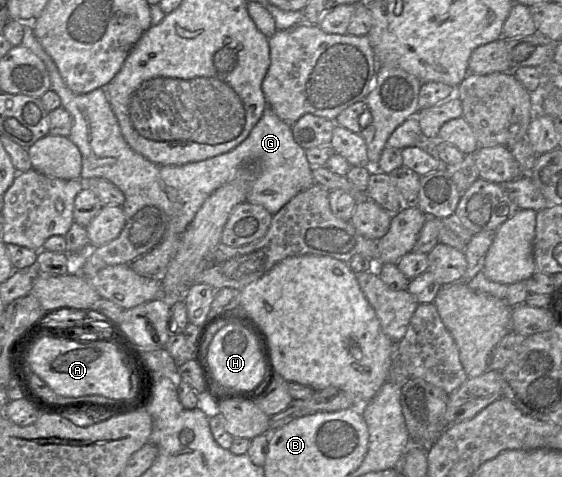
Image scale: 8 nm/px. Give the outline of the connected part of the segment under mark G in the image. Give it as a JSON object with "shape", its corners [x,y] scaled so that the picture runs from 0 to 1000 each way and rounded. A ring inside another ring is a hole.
{"shape":[[[43,48],[36,94],[52,103],[78,132],[89,161],[89,189],[103,197],[109,224],[128,243],[130,262],[121,289],[139,308],[146,327],[142,377],[183,373],[206,388],[222,411],[217,436],[226,461],[260,432],[288,440],[297,457],[292,501],[322,493],[365,419],[390,392],[413,377],[429,350],[443,350],[454,361],[454,379],[438,421],[468,432],[484,451],[523,411],[562,386],[543,314],[525,298],[518,264],[502,254],[477,222],[441,287],[416,312],[361,338],[320,348],[276,344],[228,304],[181,184],[151,197],[133,197],[119,182],[94,124],[64,80],[59,48]]]}

